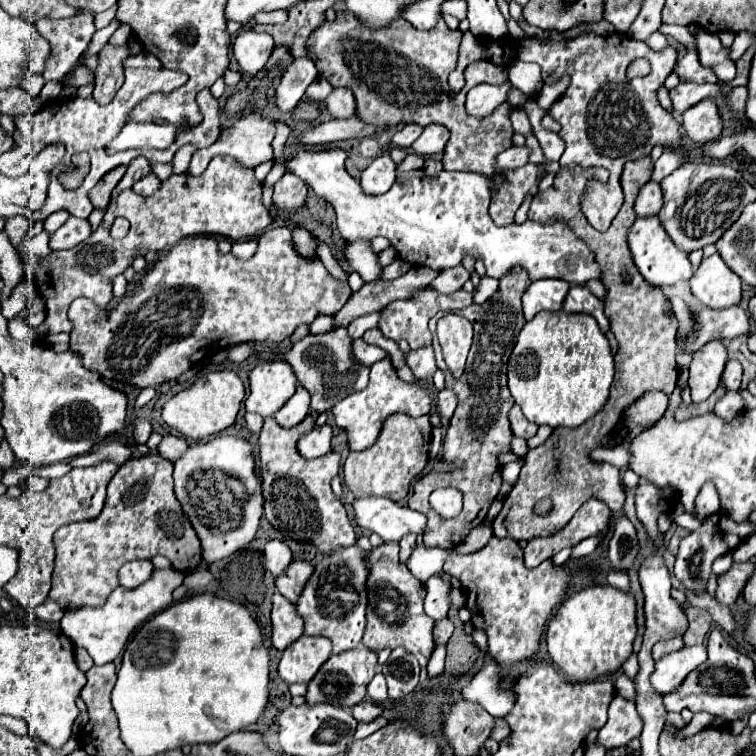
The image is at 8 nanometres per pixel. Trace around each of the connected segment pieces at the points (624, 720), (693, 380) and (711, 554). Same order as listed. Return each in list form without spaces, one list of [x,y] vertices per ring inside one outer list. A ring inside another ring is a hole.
[[[616,695],[608,707],[608,721],[600,729],[596,741],[606,751],[610,751],[614,747],[628,743],[634,737],[640,737],[642,727],[644,727],[644,721],[636,711],[634,701],[628,701]]]
[[[718,339],[708,341],[702,349],[694,353],[688,379],[694,403],[706,401],[714,393],[714,389],[720,385],[720,375],[726,361],[728,361],[726,349]]]
[[[712,515],[712,519],[706,519],[698,531],[692,531],[688,537],[680,541],[680,551],[676,555],[676,565],[674,565],[674,575],[682,581],[686,589],[698,589],[698,595],[706,595],[708,587],[708,577],[712,573],[712,563],[716,557],[730,553],[734,547],[740,545],[752,531],[750,521],[748,523],[734,523],[728,519],[728,515]]]

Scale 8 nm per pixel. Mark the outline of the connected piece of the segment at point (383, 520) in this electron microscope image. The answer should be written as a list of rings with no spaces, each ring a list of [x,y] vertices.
[[[366,497],[352,501],[356,523],[378,533],[384,541],[400,541],[404,535],[424,535],[426,515],[384,497]]]

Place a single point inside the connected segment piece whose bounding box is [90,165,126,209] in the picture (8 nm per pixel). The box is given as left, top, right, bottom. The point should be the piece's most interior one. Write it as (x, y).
(100, 195)

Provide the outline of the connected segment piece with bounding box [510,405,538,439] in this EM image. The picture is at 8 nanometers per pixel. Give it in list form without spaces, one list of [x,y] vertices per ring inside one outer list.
[[[514,405],[510,411],[510,425],[512,425],[514,435],[518,435],[522,439],[530,439],[538,431],[536,423],[530,423],[528,419],[524,419],[524,413],[520,411],[518,405]]]

